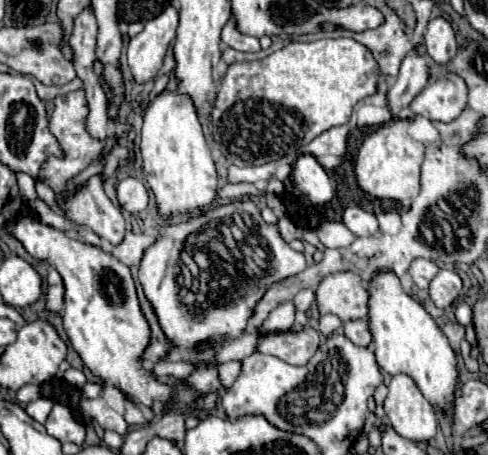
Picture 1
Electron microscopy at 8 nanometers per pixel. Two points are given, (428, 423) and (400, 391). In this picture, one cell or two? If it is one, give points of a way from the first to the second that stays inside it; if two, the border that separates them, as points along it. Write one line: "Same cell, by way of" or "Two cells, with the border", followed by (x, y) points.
Same cell, by way of (424, 428)

